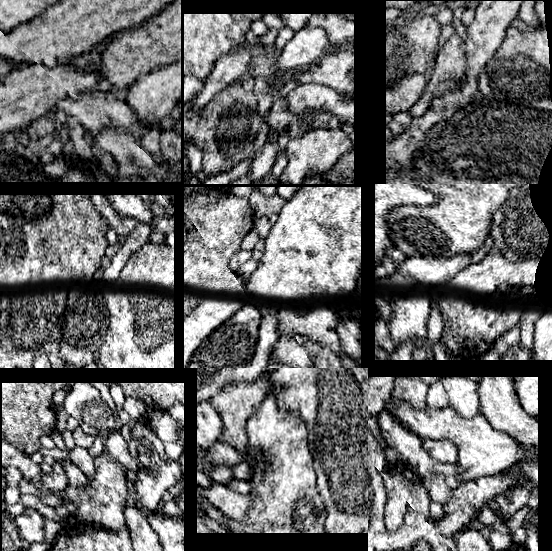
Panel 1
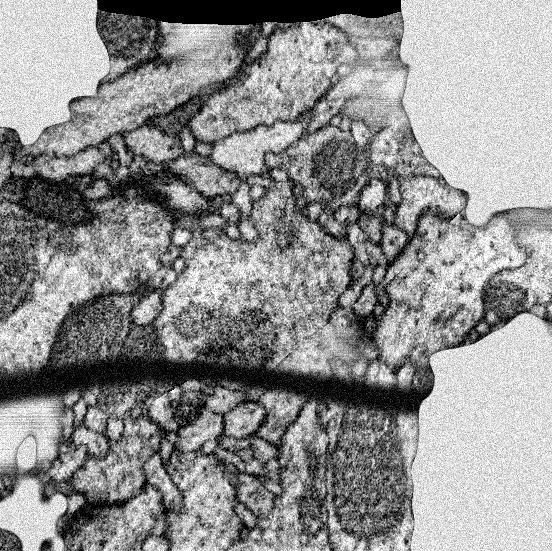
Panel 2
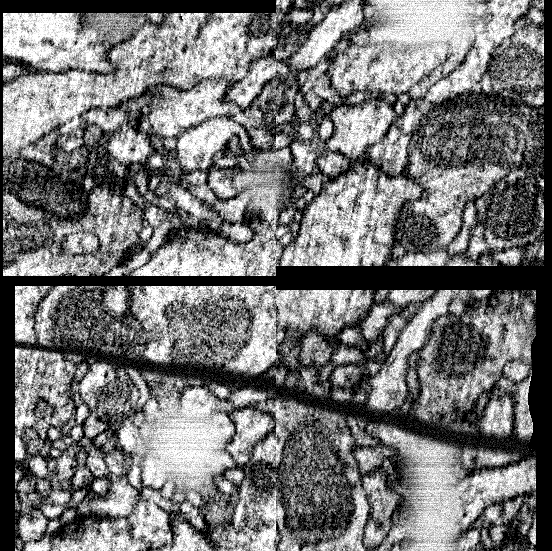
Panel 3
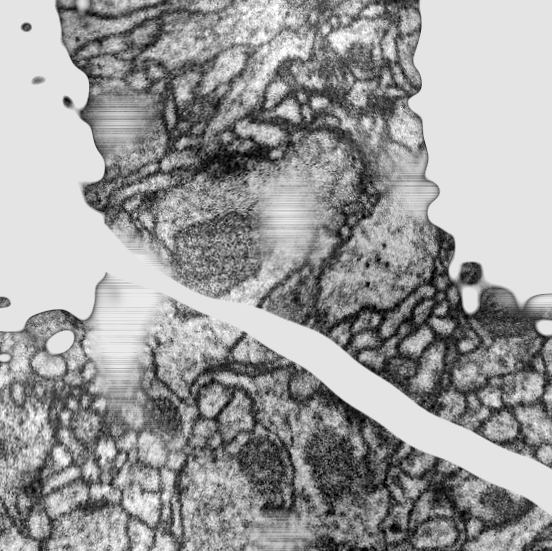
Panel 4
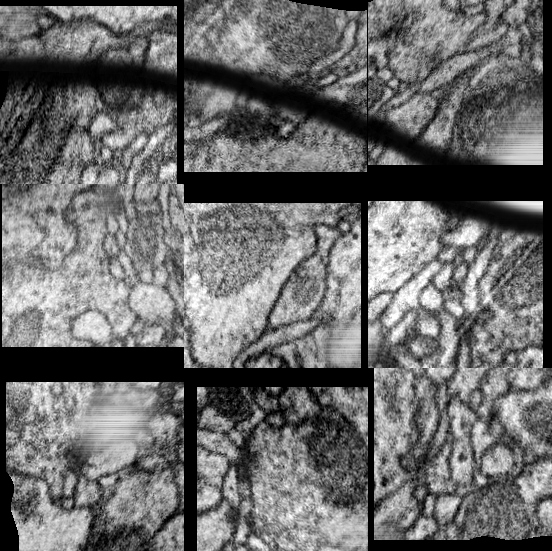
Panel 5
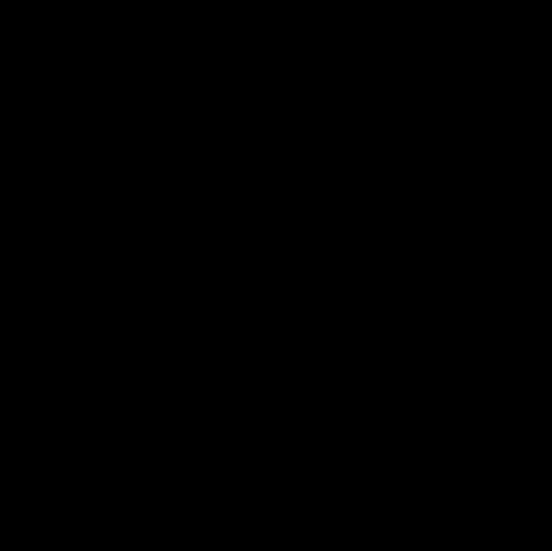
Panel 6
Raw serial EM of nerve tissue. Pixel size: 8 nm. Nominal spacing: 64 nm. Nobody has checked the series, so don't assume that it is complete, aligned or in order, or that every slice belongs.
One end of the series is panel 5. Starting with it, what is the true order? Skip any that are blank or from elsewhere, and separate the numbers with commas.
5, 4, 3, 1, 2

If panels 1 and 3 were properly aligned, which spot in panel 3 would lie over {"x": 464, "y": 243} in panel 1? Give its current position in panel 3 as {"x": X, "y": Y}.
{"x": 452, "y": 232}

